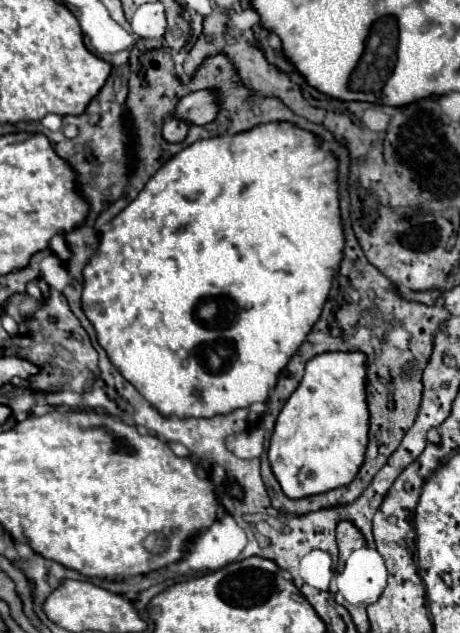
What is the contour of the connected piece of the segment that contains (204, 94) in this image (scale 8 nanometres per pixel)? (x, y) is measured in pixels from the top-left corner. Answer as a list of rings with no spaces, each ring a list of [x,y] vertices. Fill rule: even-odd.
[[[208,90],[192,92],[184,98],[180,98],[174,108],[174,116],[178,120],[182,120],[186,124],[196,124],[196,126],[204,126],[204,124],[212,122],[216,118],[216,112],[218,112],[216,96]]]

